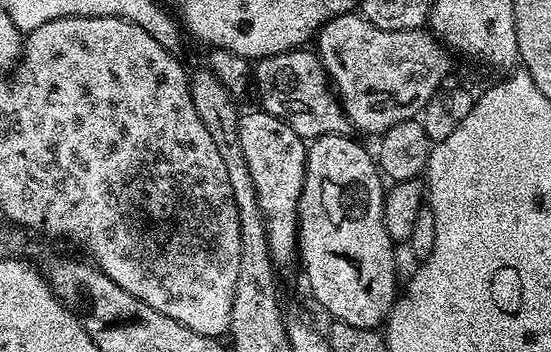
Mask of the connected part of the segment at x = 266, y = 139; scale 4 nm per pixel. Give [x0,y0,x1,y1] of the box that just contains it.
[239,108,308,263]

